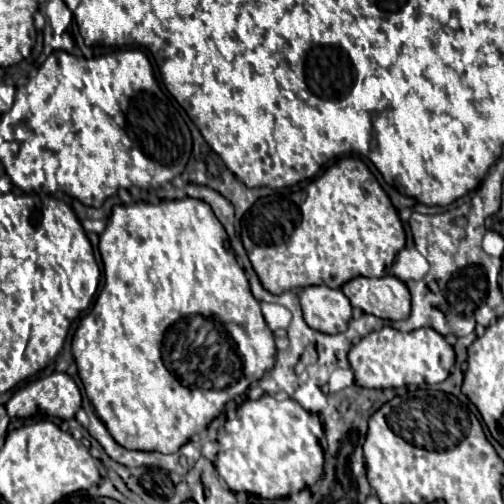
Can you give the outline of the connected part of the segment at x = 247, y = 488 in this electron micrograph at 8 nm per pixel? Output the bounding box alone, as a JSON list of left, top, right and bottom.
[216,395,326,499]

